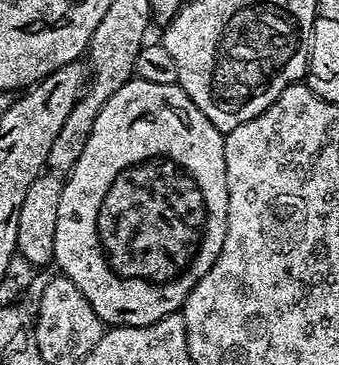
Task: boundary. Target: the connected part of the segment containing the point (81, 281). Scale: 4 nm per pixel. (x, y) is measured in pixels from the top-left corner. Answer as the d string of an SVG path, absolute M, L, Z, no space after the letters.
M132 77L120 89L116 89L116 93L112 97L108 97L104 109L100 109L100 113L96 117L96 125L92 125L92 133L88 137L88 145L84 145L84 153L80 153L80 161L76 161L76 165L68 173L68 178L63 182L60 209L56 217L56 249L54 250L54 263L58 267L57 270L65 275L66 278L72 280L76 285L76 289L80 289L80 293L84 293L88 305L92 305L92 309L96 309L96 313L102 319L103 324L110 327L143 327L144 325L152 325L169 315L181 312L183 305L186 303L186 298L190 296L192 289L200 281L200 277L204 277L204 273L208 273L208 269L212 269L212 265L224 245L226 218L228 217L228 181L226 180L226 166L224 165L225 144L223 132L218 131L216 125L212 125L212 121L208 121L208 117L204 117L204 113L200 113L200 109L196 109L196 105L192 105L190 98L182 92L177 83L155 85L153 81L144 81L143 79Z

